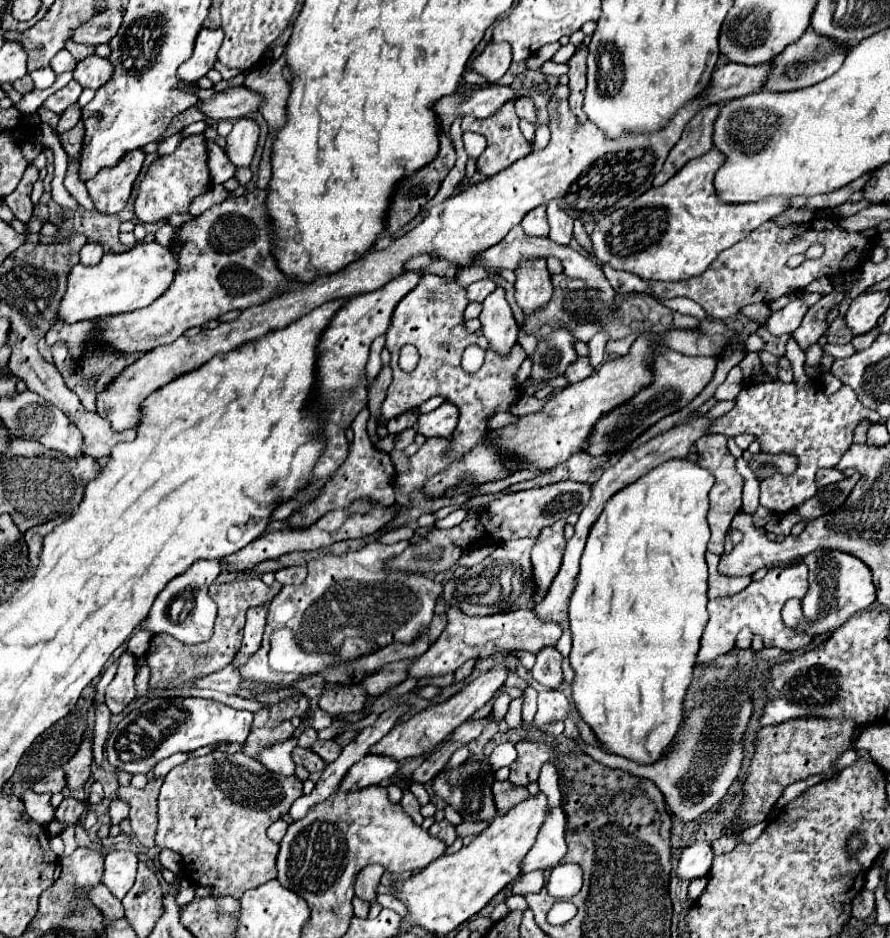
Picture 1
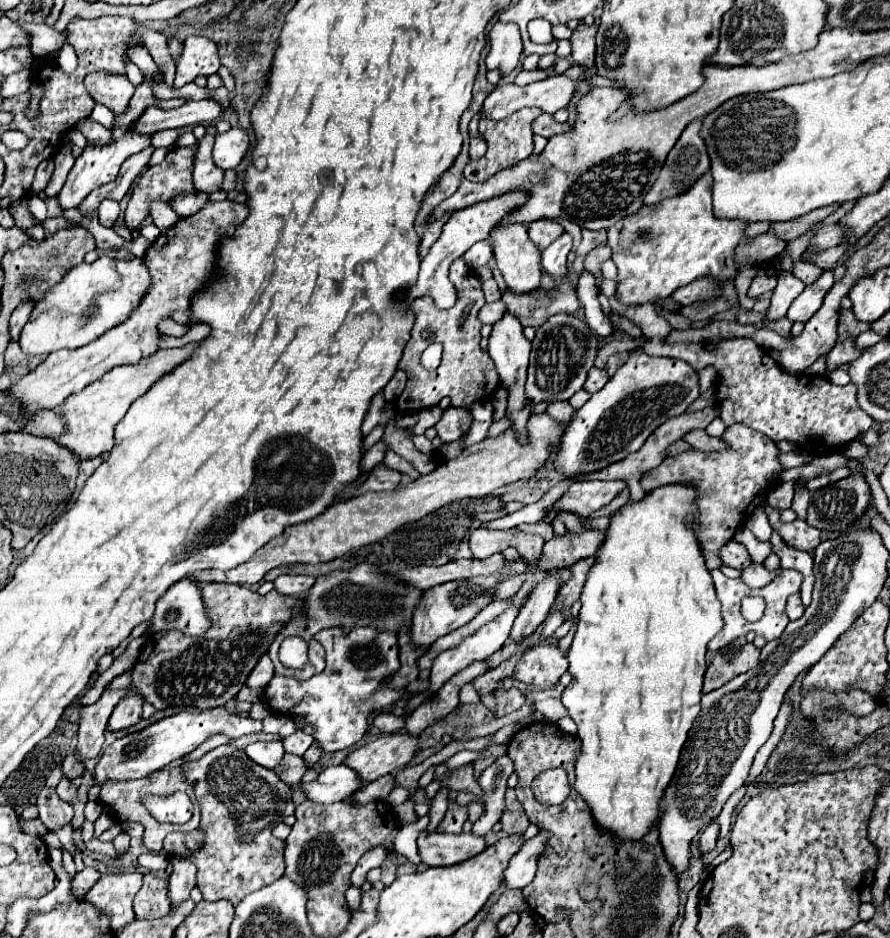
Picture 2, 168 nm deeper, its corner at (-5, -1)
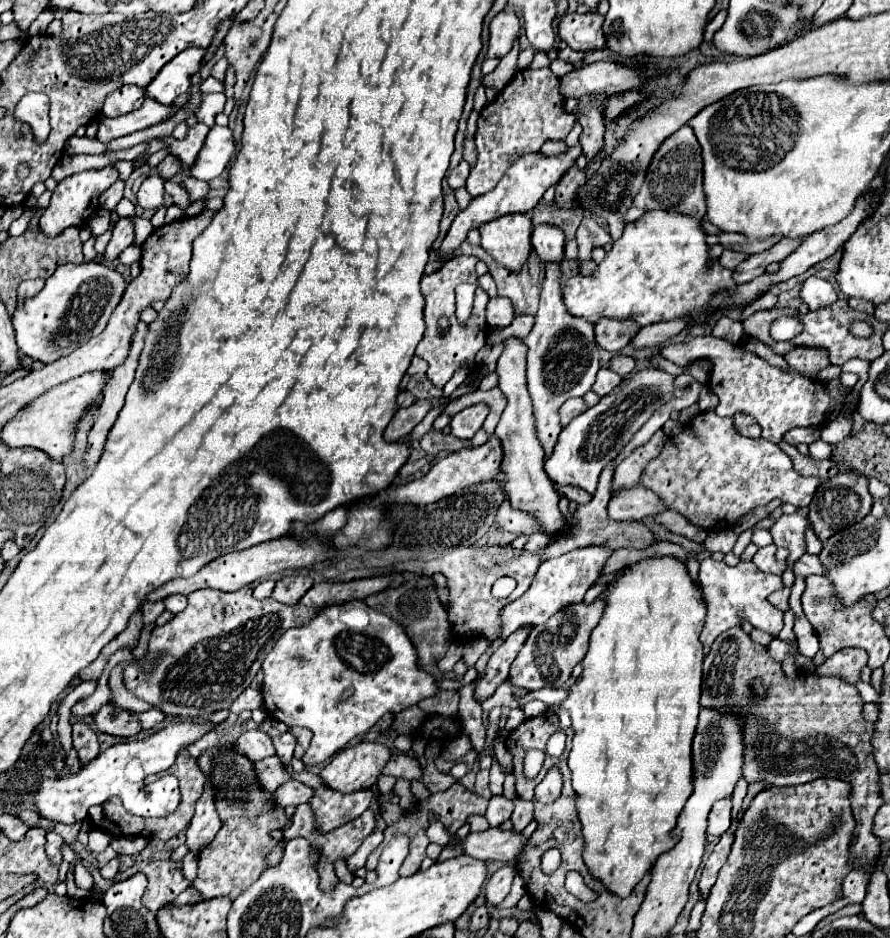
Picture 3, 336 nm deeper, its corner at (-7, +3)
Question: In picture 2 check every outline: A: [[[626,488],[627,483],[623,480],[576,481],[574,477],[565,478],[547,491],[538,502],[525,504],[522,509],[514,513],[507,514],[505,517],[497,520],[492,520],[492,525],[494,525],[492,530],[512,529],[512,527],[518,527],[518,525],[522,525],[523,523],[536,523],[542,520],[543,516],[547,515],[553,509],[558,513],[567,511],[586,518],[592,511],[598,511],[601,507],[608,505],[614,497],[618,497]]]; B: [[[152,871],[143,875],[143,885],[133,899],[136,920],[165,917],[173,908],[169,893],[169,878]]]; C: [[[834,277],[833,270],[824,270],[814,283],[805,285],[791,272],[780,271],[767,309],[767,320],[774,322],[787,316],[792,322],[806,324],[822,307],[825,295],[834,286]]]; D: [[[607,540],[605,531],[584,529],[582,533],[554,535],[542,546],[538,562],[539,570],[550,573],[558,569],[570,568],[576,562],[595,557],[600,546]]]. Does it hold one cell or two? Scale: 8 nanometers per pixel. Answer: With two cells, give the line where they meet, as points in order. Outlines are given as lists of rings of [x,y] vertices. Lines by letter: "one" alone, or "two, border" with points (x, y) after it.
A: two, border (576, 481), (568, 487), (555, 503), (554, 508)
B: one
C: two, border (806, 285), (791, 301), (785, 313), (786, 315)
D: one

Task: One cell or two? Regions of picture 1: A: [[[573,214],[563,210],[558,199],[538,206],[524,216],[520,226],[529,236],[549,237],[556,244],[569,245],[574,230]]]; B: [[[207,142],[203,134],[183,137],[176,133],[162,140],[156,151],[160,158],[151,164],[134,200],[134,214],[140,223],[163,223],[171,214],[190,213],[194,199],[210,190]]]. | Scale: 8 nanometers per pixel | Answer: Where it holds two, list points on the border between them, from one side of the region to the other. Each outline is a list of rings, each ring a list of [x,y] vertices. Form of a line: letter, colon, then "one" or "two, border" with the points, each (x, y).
A: two, border (546, 205), (545, 214), (549, 227), (548, 236)
B: two, border (184, 137), (171, 153), (160, 156)

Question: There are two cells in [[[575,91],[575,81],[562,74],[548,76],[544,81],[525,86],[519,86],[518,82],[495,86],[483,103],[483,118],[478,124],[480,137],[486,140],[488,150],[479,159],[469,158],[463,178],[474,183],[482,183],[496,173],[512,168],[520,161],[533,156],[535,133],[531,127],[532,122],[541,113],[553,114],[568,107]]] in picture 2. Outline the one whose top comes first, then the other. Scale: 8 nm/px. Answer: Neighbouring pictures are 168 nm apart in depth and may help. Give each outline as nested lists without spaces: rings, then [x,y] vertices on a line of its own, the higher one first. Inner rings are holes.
[[[562,74],[552,75],[552,77],[548,76],[544,81],[540,80],[525,86],[519,86],[518,82],[509,83],[509,85],[497,85],[483,103],[483,118],[491,118],[493,120],[503,119],[525,107],[536,107],[543,109],[545,113],[553,114],[568,107],[575,91],[575,81]]]
[[[525,107],[517,110],[509,117],[493,120],[491,118],[481,118],[478,124],[480,137],[486,141],[487,148],[485,155],[479,159],[470,159],[467,161],[463,172],[463,178],[474,183],[482,183],[495,176],[496,173],[503,172],[504,169],[512,168],[520,161],[533,156],[535,133],[532,130],[532,122],[545,111],[536,107]]]

